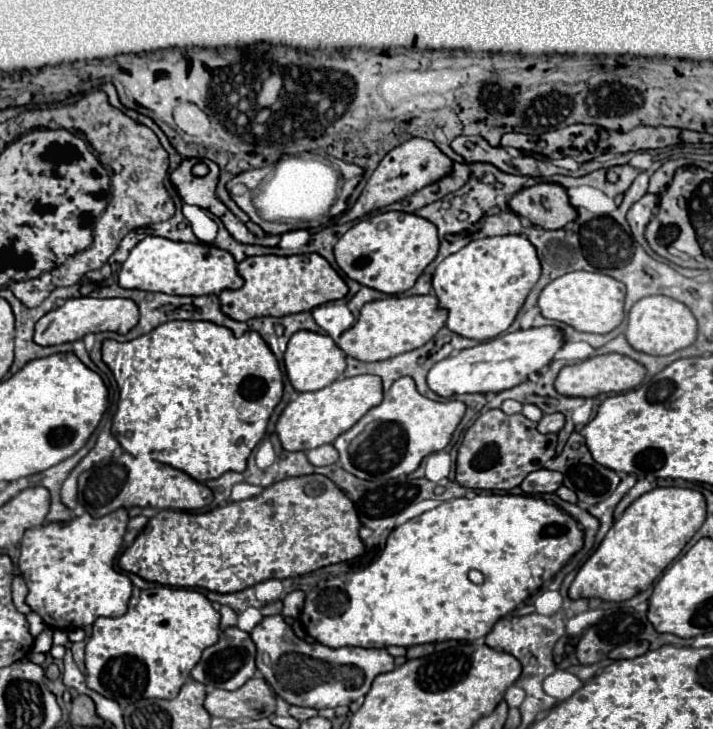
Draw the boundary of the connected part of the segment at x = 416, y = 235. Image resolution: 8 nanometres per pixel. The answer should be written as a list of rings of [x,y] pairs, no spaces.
[[[385,212],[357,222],[335,244],[337,266],[361,286],[385,292],[407,292],[439,250],[437,228],[429,220],[407,212]]]

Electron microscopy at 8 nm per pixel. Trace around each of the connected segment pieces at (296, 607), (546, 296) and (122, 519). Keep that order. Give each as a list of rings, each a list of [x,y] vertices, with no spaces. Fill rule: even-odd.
[[[291,592],[283,598],[283,616],[291,616],[291,618],[297,618],[301,608],[303,608],[303,600],[305,600],[305,594],[303,592]]]
[[[569,272],[543,288],[537,306],[541,310],[541,316],[549,320],[569,324],[581,332],[607,334],[615,330],[625,318],[623,300],[625,300],[625,286],[619,280],[599,272]]]
[[[119,508],[103,518],[83,514],[69,524],[37,526],[21,540],[19,568],[29,588],[27,604],[51,630],[75,630],[91,626],[97,618],[117,618],[125,614],[133,584],[127,574],[115,568],[123,544],[129,514]]]

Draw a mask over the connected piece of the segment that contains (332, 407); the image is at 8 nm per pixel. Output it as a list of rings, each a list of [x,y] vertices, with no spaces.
[[[373,374],[353,376],[335,380],[331,386],[325,386],[315,392],[301,392],[279,416],[277,434],[285,450],[289,452],[307,452],[323,444],[335,442],[337,436],[347,432],[367,410],[377,406],[383,400],[381,378]]]

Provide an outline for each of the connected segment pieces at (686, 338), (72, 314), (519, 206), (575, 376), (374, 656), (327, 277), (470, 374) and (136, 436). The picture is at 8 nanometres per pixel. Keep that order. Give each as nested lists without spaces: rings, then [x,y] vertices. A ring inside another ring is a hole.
[[[647,296],[647,298],[641,298],[631,308],[625,338],[637,352],[645,352],[645,354],[651,354],[651,356],[667,356],[667,354],[683,350],[683,348],[687,348],[695,342],[697,320],[685,304],[681,304],[673,298]]]
[[[69,298],[63,306],[47,312],[37,324],[35,324],[35,342],[39,346],[55,346],[65,342],[81,340],[85,334],[93,332],[117,332],[127,334],[131,328],[137,326],[139,310],[133,300],[127,298]]]
[[[539,182],[513,194],[509,208],[515,214],[531,220],[531,224],[547,230],[565,228],[565,224],[577,218],[577,210],[569,204],[565,188],[547,182]]]
[[[603,354],[573,366],[565,366],[555,380],[555,390],[569,398],[593,398],[599,394],[633,390],[643,382],[643,378],[645,378],[645,366],[641,366],[639,362],[621,354]]]
[[[281,614],[263,618],[253,628],[251,638],[257,646],[259,672],[277,696],[295,706],[311,706],[321,710],[351,704],[369,692],[375,676],[395,668],[395,660],[385,648],[329,648],[319,642],[309,644],[299,640]]]
[[[319,254],[253,256],[239,262],[237,272],[245,280],[243,288],[223,290],[219,294],[223,314],[237,322],[247,322],[259,316],[289,316],[309,312],[321,304],[347,296],[347,284]]]
[[[555,326],[507,332],[489,342],[461,350],[437,362],[427,374],[427,384],[435,394],[443,398],[451,398],[455,394],[503,392],[523,384],[529,378],[529,374],[539,372],[543,366],[547,366],[557,354],[557,350],[563,346],[563,342],[563,334]]]
[[[173,320],[173,322],[165,322],[165,324],[157,326],[149,334],[143,334],[143,336],[139,336],[135,340],[129,340],[129,342],[105,340],[103,342],[103,362],[109,366],[109,370],[113,372],[115,380],[117,380],[117,386],[119,386],[119,402],[117,402],[117,412],[113,416],[113,436],[117,438],[117,442],[131,456],[141,458],[145,454],[151,454],[153,460],[169,464],[169,466],[173,466],[173,468],[189,474],[197,482],[219,478],[221,474],[229,472],[229,470],[243,472],[247,468],[249,454],[253,452],[253,448],[265,436],[267,422],[269,422],[275,406],[279,404],[279,400],[283,396],[283,374],[279,370],[277,360],[273,358],[273,352],[265,344],[265,340],[257,332],[245,332],[241,338],[235,338],[229,328],[217,326],[213,322],[183,322],[183,320]]]

